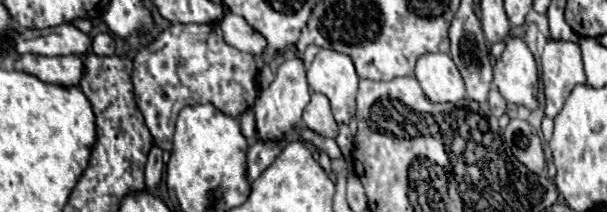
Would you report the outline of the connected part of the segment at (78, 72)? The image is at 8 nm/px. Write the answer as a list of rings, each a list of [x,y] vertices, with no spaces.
[[[24,55],[16,59],[16,69],[36,75],[40,81],[58,87],[78,87],[80,77],[84,75],[84,63],[78,55],[68,57]]]

